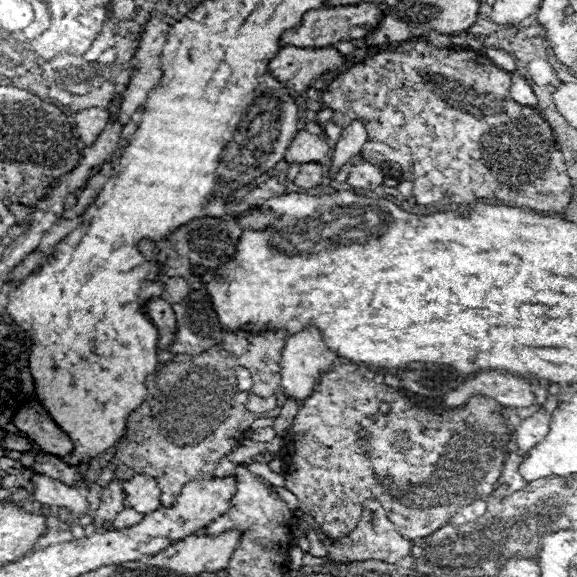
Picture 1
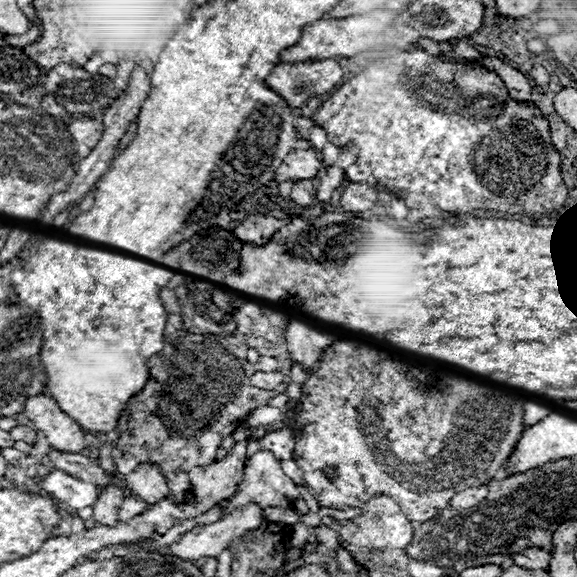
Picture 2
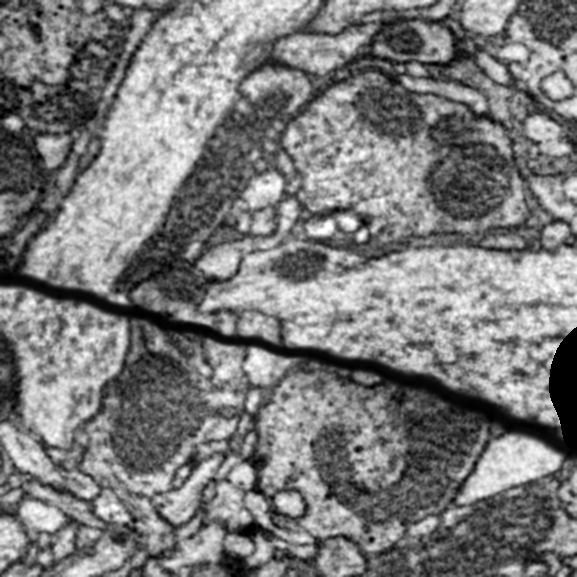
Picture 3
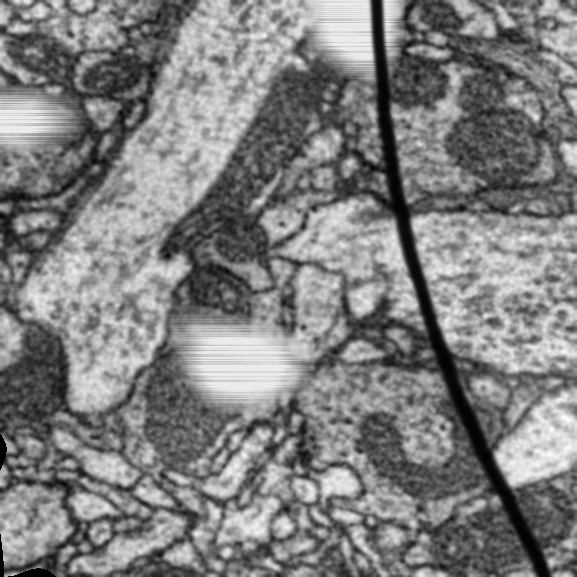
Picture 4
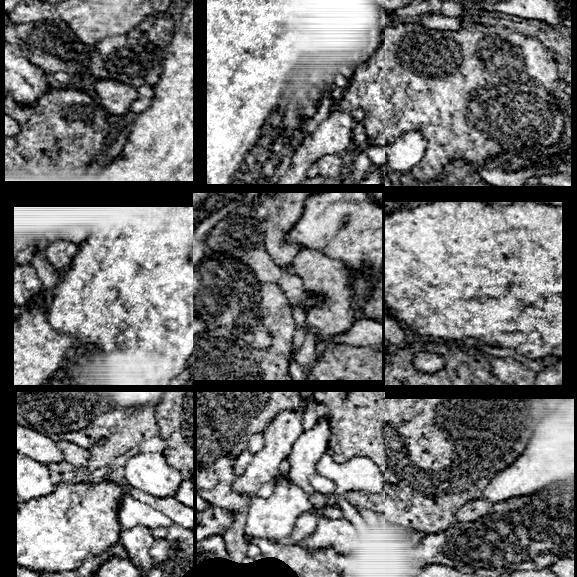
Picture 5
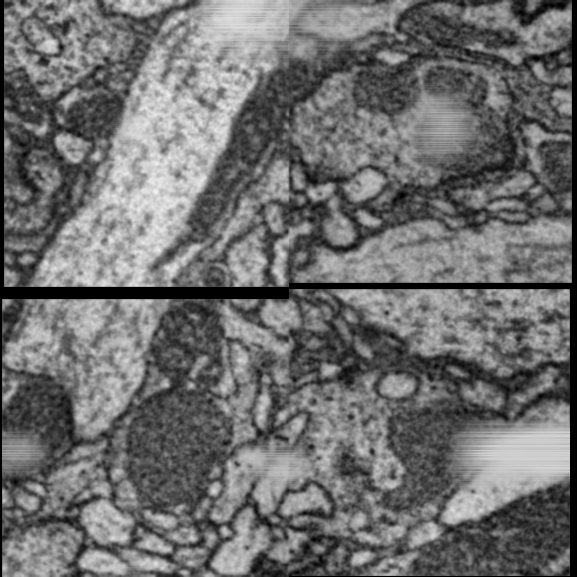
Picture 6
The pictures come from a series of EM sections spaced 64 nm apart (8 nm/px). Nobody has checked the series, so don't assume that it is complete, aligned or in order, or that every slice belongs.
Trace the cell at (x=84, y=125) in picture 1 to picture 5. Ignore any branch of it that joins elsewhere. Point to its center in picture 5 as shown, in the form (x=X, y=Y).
(x=116, y=98)

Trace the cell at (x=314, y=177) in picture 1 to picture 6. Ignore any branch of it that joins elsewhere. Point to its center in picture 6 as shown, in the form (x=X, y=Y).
(x=273, y=215)

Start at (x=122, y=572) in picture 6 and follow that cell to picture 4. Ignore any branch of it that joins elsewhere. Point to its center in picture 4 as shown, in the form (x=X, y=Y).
(x=86, y=507)

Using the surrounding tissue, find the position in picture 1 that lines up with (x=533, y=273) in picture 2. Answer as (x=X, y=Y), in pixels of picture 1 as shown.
(x=538, y=258)

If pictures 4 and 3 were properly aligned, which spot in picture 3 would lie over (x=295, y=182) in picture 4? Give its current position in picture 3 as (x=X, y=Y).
(x=233, y=228)

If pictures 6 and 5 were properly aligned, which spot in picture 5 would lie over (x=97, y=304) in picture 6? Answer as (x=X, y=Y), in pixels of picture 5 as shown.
(x=148, y=266)

